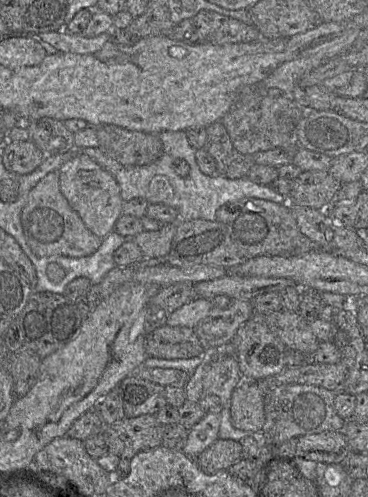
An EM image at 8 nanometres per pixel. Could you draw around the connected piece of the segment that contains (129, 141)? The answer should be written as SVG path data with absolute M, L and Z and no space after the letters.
M116 125L96 127L99 149L125 166L145 166L164 152L159 134L130 131Z

